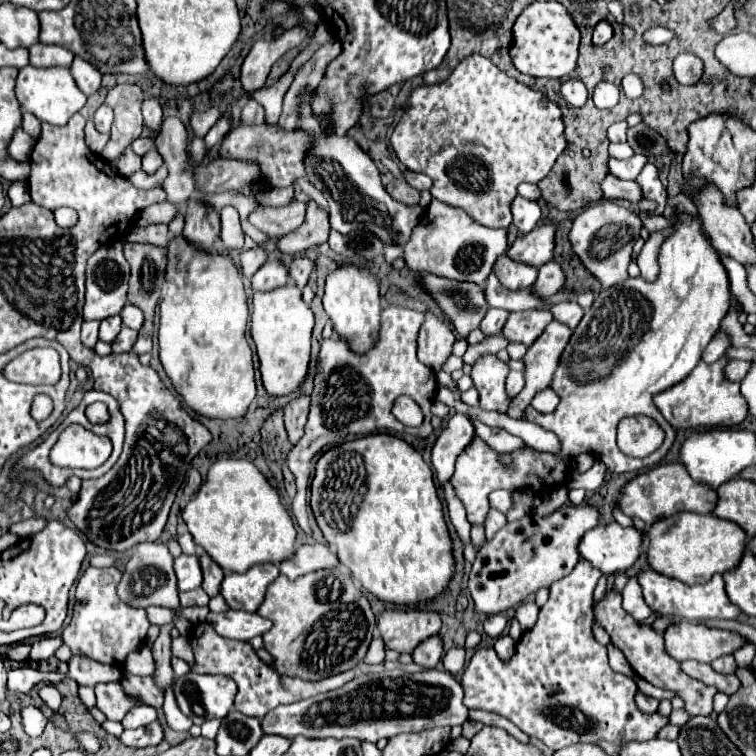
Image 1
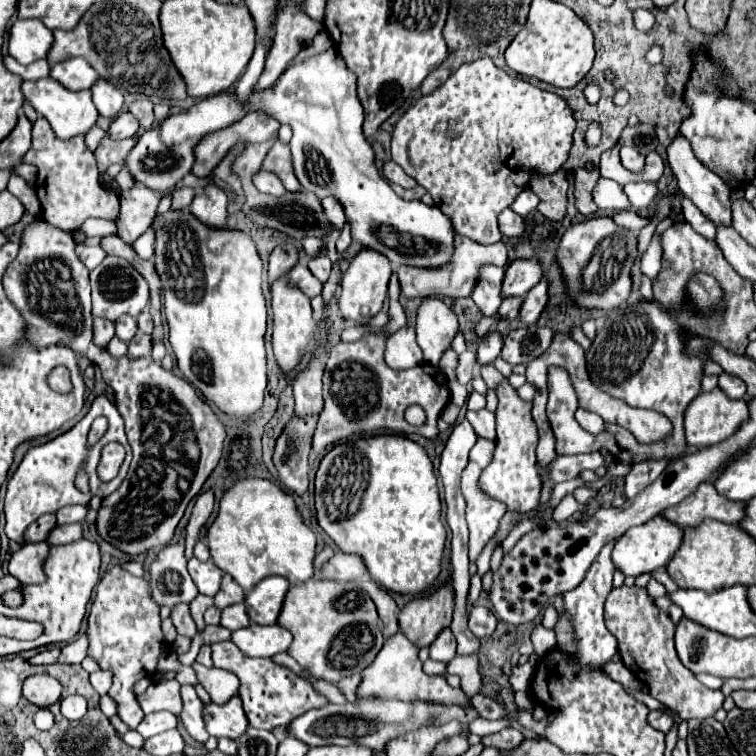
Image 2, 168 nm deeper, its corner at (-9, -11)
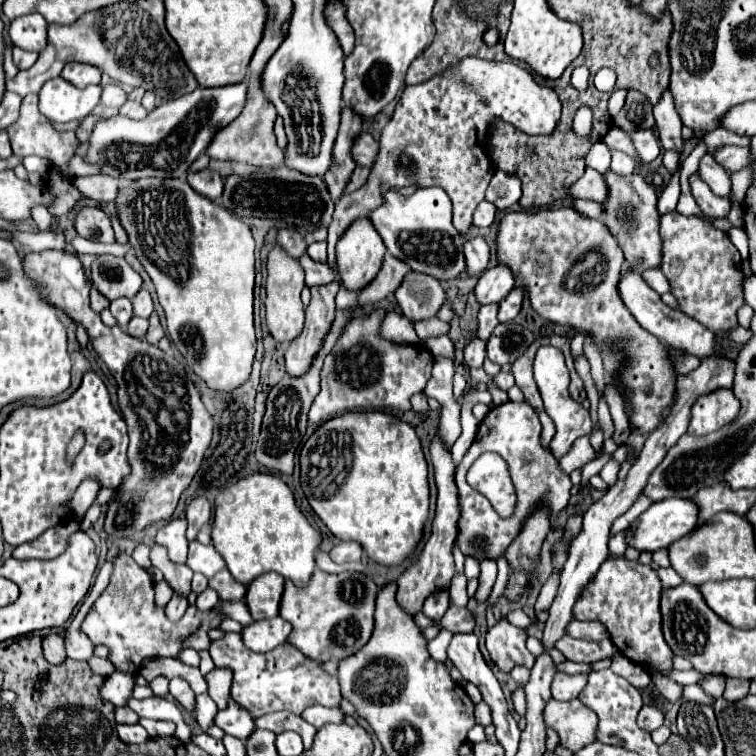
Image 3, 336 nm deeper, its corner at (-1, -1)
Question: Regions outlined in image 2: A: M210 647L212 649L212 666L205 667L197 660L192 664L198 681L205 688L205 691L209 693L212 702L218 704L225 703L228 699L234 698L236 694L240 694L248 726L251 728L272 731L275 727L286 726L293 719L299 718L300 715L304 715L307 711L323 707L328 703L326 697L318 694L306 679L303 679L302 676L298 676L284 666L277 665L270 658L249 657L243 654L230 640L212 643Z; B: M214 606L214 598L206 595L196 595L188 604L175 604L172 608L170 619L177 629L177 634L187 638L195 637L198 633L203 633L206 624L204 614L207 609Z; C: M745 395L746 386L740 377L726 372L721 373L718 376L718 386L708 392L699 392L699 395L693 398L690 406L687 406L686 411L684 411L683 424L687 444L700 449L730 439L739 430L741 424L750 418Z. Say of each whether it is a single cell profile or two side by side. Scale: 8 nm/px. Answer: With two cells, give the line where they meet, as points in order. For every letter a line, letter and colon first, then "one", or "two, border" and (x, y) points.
A: two, border (212, 666), (228, 670), (238, 679), (238, 693)
B: two, border (188, 603), (189, 613), (197, 631)
C: two, border (718, 385), (729, 398), (743, 398)

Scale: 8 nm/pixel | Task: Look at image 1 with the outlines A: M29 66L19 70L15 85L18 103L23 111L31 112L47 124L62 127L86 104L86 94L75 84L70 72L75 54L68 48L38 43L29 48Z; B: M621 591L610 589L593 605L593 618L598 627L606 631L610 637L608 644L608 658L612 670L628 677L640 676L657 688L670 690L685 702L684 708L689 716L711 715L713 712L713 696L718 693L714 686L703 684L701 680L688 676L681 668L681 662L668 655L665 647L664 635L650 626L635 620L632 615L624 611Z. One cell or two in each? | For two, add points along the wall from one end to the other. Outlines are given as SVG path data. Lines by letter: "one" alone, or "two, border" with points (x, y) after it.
A: two, border (29, 65), (31, 64), (38, 68), (62, 66), (68, 69)
B: two, border (611, 644), (613, 643), (621, 651), (635, 674)

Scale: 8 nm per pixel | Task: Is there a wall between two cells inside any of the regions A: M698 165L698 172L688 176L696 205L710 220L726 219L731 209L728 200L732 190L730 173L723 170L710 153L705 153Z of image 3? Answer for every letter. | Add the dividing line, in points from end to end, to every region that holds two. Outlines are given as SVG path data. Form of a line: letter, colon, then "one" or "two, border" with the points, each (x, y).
A: two, border (698, 172), (699, 177), (713, 192), (727, 199)

